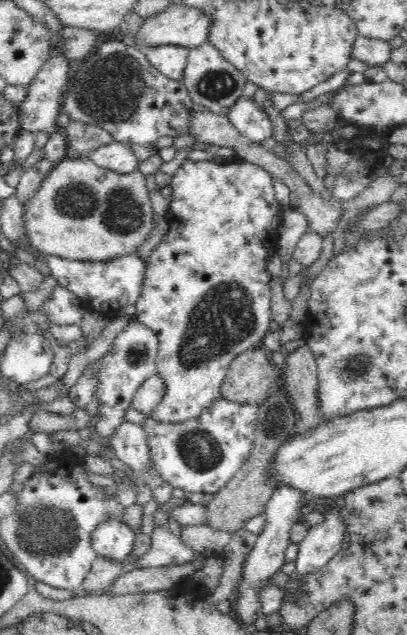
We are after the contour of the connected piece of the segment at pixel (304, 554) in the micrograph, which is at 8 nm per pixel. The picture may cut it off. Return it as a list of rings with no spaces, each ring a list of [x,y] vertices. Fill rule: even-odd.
[[[338,507],[324,513],[324,523],[310,528],[306,538],[299,544],[295,560],[295,574],[306,577],[326,566],[343,549],[347,526]]]

